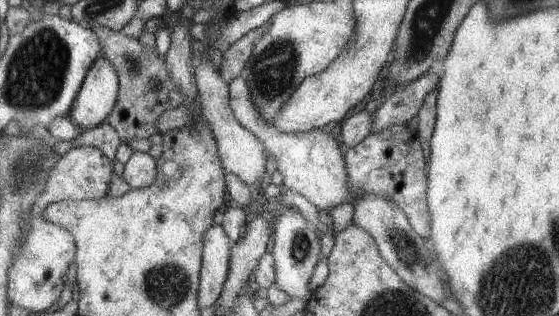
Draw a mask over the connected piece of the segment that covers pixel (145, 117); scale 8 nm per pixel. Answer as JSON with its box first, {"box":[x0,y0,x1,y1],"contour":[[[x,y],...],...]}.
{"box":[89,26,184,143],"contour":[[[89,26],[89,31],[98,37],[101,46],[99,57],[105,58],[114,67],[118,79],[116,100],[105,122],[116,131],[117,137],[123,143],[133,138],[145,139],[157,133],[158,117],[184,101],[184,95],[168,74],[164,55],[158,56],[155,47],[153,49],[142,46],[137,38],[127,38],[120,30]]]}

